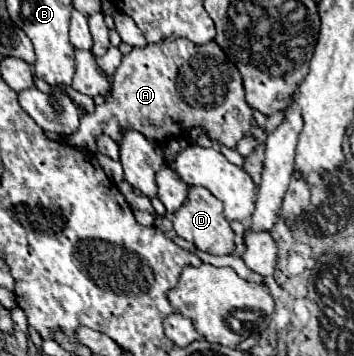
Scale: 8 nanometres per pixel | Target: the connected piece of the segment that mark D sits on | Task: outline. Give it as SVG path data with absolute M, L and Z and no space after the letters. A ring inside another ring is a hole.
M190 187L188 201L172 215L172 223L174 231L184 239L194 241L200 251L208 251L212 255L230 255L234 249L236 235L222 213L222 203L204 187Z

